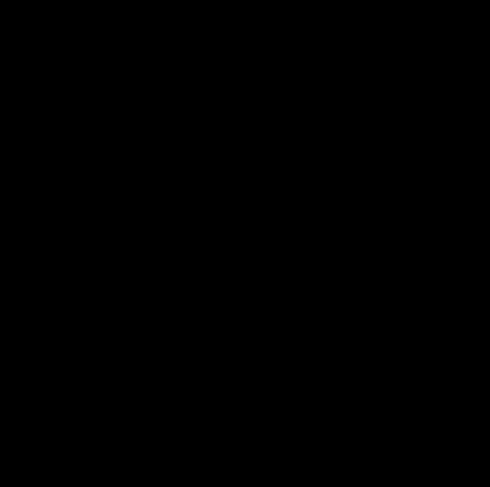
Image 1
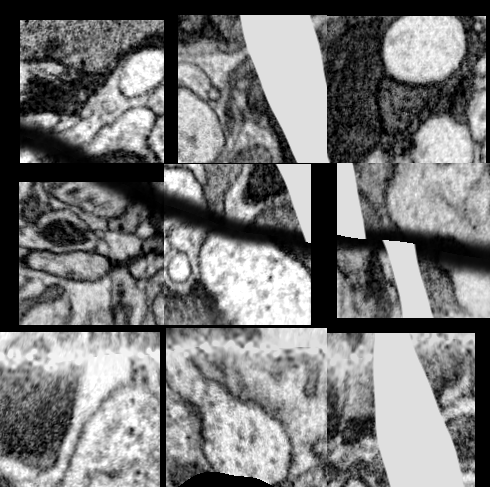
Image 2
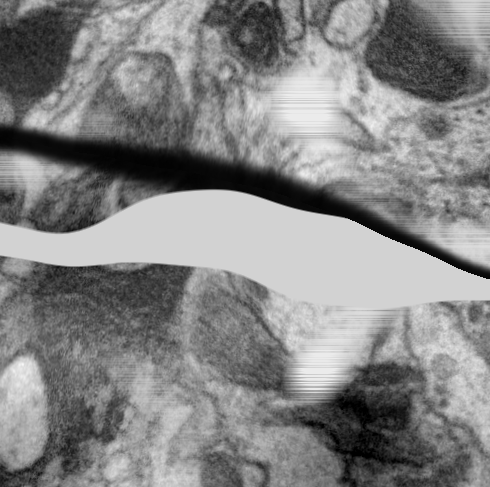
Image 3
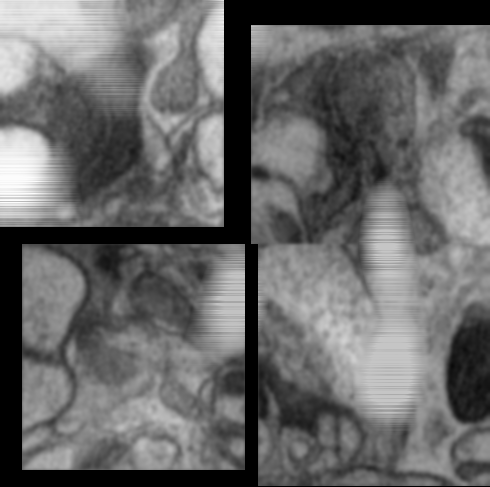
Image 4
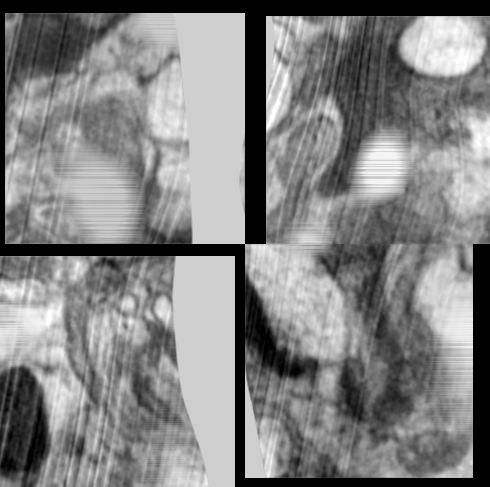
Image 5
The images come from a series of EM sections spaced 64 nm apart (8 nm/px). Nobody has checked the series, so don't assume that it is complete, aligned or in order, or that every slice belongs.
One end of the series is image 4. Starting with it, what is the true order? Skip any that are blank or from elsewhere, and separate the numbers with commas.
4, 2, 5, 3

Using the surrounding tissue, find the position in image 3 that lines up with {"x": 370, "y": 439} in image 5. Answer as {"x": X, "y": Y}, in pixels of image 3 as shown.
{"x": 446, "y": 389}

